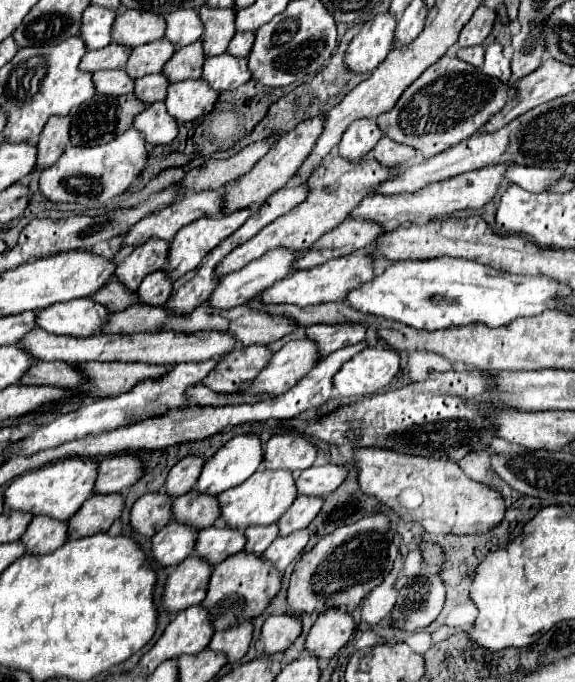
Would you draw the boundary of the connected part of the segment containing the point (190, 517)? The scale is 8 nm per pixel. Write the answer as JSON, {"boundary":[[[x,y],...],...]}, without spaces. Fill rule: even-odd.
{"boundary":[[[192,489],[174,501],[174,519],[196,529],[210,527],[218,519],[218,499]]]}

